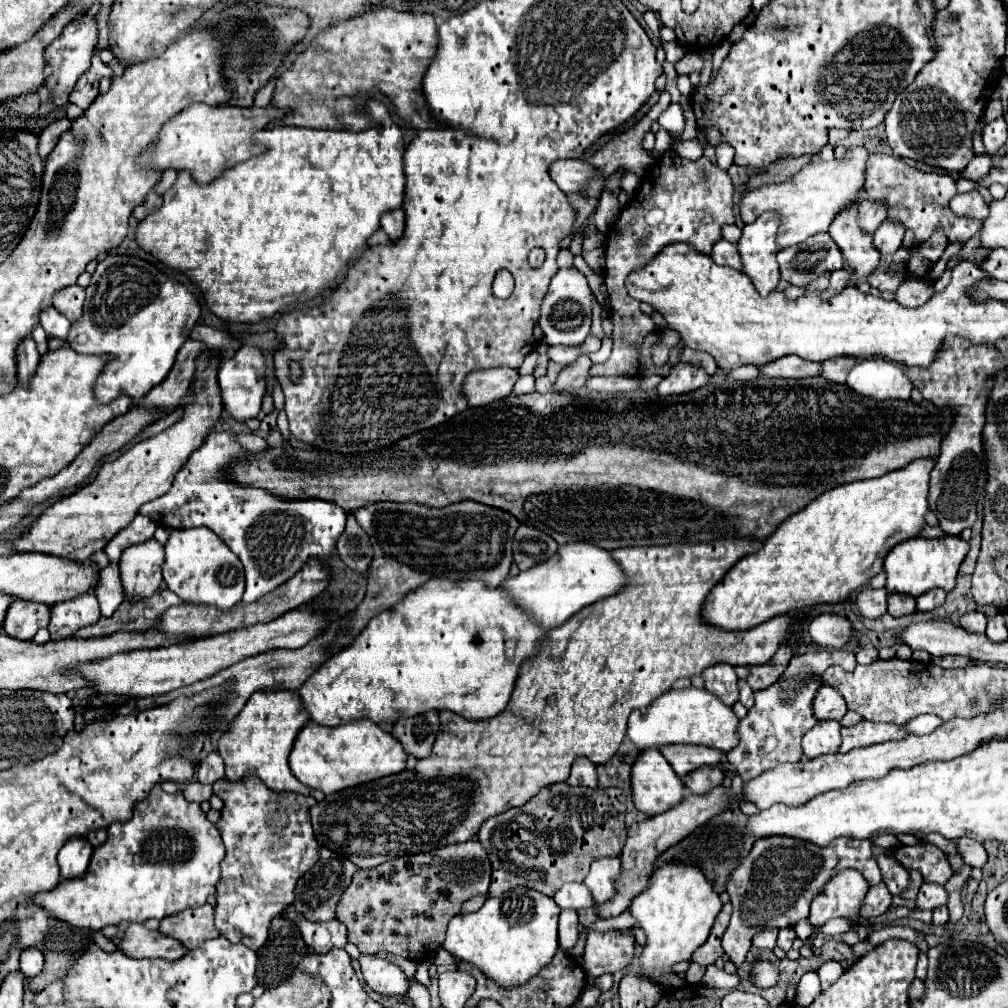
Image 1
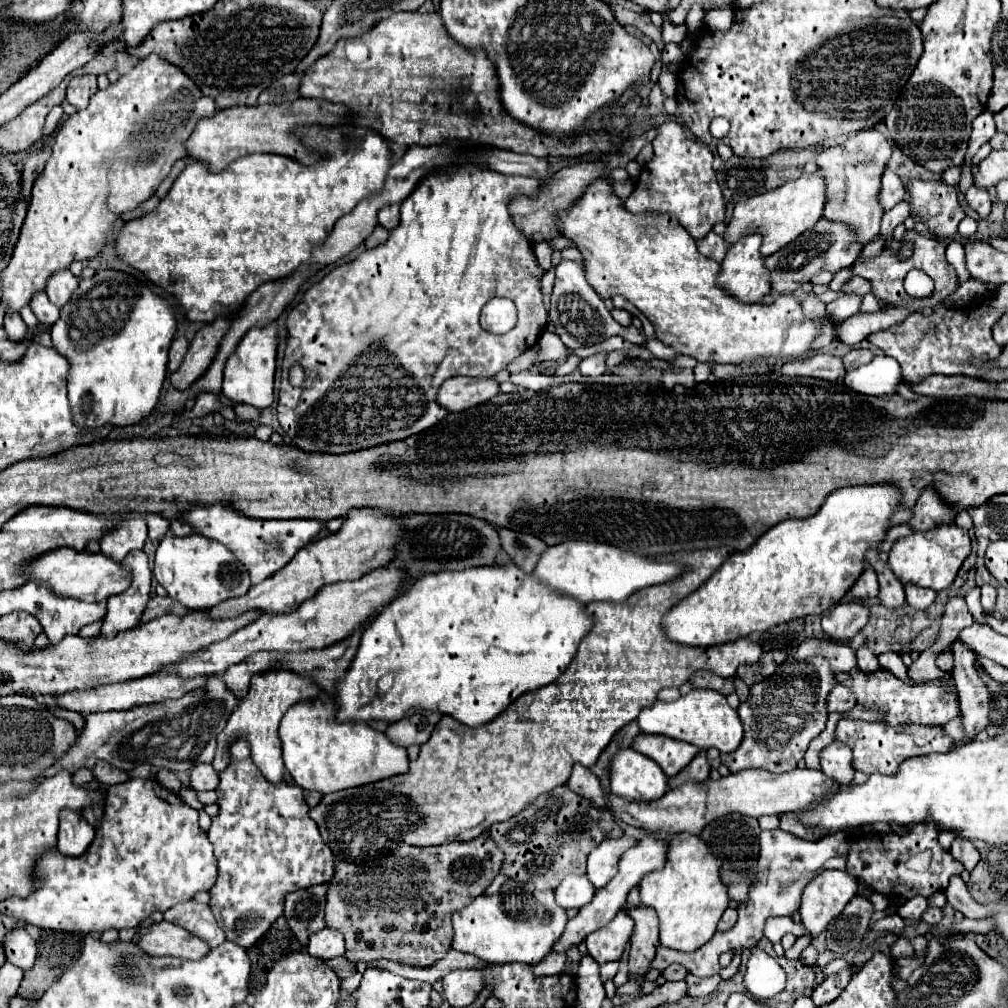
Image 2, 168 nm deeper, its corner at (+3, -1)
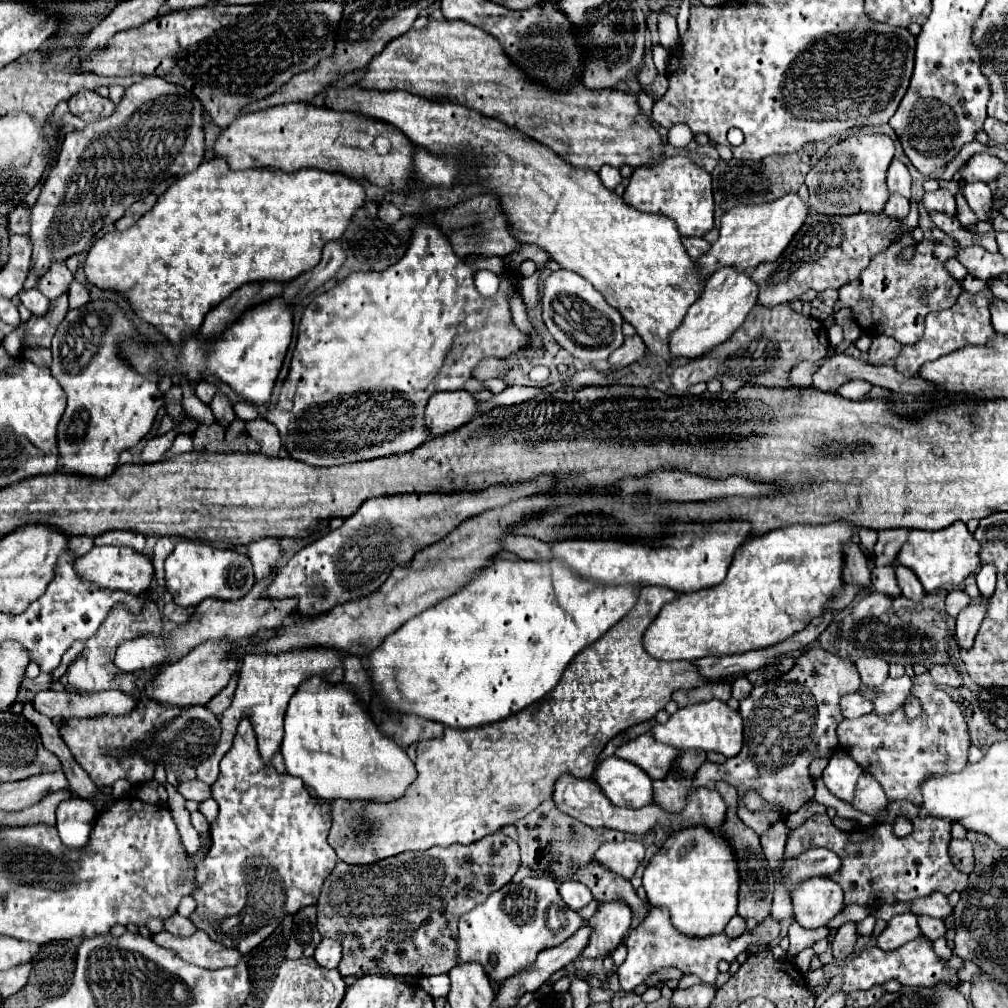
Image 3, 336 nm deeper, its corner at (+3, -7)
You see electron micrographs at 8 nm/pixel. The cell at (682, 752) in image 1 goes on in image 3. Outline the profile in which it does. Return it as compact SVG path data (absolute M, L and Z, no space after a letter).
M649 733L625 743L623 747L619 747L615 751L615 757L635 763L651 779L663 779L667 775L669 767L673 765L675 755L677 755L677 749L673 749L671 745L659 743Z

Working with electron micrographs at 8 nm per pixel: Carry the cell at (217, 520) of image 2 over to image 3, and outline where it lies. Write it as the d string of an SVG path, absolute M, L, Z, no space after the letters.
M261 539L261 541L255 541L247 547L249 551L249 559L253 563L253 569L255 569L255 577L257 579L263 579L267 577L279 563L281 559L281 549L279 549L279 541L277 539Z

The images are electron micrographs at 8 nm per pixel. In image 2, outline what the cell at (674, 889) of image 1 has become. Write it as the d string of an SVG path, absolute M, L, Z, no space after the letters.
M679 833L669 839L665 867L647 875L639 885L641 905L653 907L659 915L659 941L663 947L689 953L697 951L713 937L717 931L717 921L729 901L719 869L721 863L697 835Z

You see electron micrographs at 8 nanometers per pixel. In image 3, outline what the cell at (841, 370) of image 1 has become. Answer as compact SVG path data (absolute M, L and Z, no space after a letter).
M877 335L873 337L873 345L869 349L869 363L877 365L877 363L887 363L891 359L897 357L897 353L901 351L901 343L895 341L893 337L887 335Z

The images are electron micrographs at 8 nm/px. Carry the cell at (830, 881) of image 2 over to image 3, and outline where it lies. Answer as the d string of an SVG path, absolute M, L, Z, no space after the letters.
M811 877L791 893L795 921L805 929L823 927L843 909L843 891L829 877Z

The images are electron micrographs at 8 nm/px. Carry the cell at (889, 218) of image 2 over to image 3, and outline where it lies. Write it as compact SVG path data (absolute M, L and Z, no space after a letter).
M889 195L887 203L885 203L885 213L889 217L899 217L899 219L905 219L905 215L909 213L909 199L907 197L901 197L901 195Z

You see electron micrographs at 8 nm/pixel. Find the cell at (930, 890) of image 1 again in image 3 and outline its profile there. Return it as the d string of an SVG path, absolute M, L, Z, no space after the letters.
M901 913L901 915L895 915L887 923L883 933L877 937L877 947L885 951L893 951L919 935L921 931L917 925L917 917L913 913Z

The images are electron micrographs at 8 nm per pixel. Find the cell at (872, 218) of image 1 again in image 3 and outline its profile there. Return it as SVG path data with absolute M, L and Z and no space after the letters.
M893 159L891 165L889 165L889 171L887 171L887 187L889 187L891 193L899 193L899 195L909 197L909 191L911 191L911 175L909 175L907 167L899 159Z

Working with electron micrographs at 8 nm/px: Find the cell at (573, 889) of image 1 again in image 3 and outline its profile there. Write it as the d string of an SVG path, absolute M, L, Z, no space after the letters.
M565 881L565 883L561 883L559 885L559 895L575 911L583 909L587 903L593 901L591 891L583 883L577 883L577 881Z

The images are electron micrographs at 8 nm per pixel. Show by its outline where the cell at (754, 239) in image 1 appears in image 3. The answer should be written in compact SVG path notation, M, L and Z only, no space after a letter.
M719 269L713 277L707 279L701 297L689 307L683 325L679 325L669 335L669 351L673 357L701 357L709 349L727 341L745 321L747 313L757 303L759 287L747 273L739 273L735 269Z

